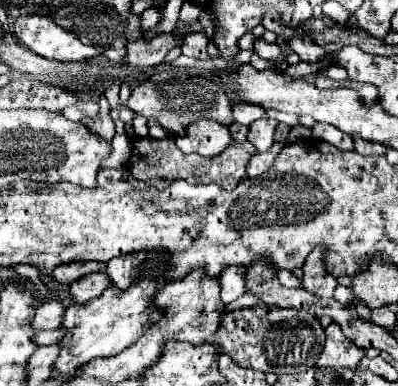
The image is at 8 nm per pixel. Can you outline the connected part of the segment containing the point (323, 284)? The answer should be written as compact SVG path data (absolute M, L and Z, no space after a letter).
M320 245L312 251L312 255L306 257L306 263L302 267L304 269L302 283L316 297L332 297L338 283L336 283L336 277L332 277L326 271L326 263L322 257L324 257L324 249Z

